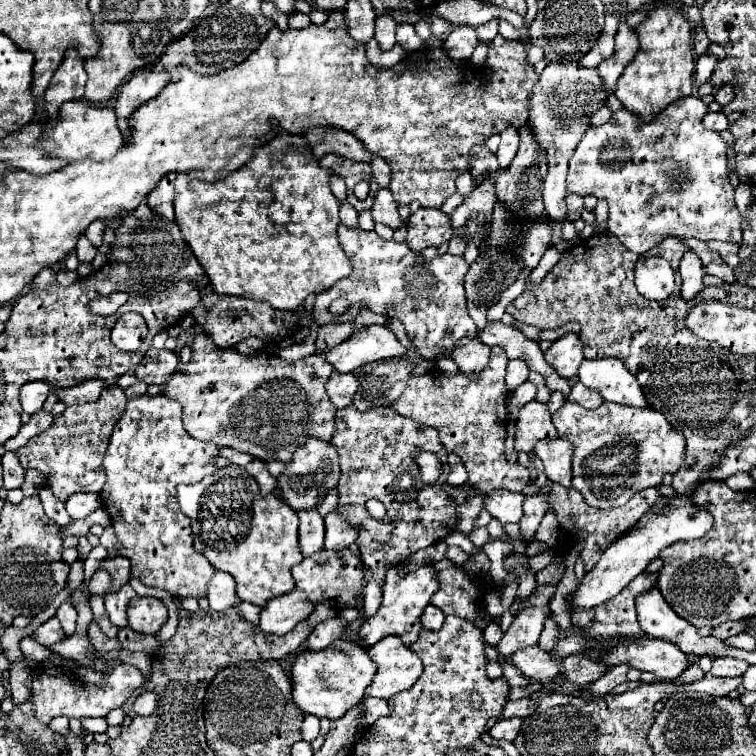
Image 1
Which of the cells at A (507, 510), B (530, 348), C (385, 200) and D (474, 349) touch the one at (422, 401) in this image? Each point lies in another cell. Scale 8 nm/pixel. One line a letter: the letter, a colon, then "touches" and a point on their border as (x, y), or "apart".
A: touches (502, 488)
B: touches (503, 350)
C: apart
D: touches (488, 362)

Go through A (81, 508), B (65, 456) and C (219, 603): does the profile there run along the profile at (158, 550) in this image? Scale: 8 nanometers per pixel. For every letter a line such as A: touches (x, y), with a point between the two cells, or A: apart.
A: touches (101, 499)
B: touches (107, 447)
C: touches (208, 582)

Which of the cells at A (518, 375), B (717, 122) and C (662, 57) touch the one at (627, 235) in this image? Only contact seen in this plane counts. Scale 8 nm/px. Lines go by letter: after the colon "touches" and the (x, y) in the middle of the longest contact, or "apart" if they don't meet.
A: apart
B: touches (705, 126)
C: touches (656, 114)

